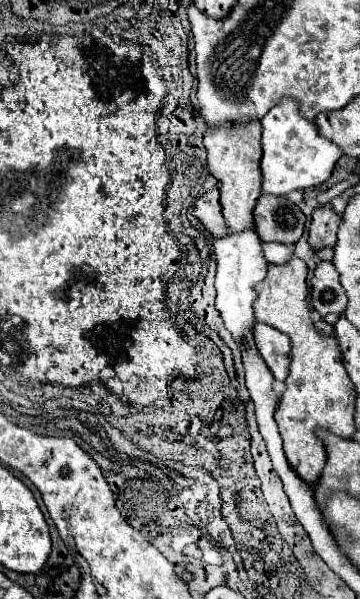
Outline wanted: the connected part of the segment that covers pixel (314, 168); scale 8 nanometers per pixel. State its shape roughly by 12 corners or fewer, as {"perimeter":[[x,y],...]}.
{"perimeter":[[286,99],[262,119],[262,191],[324,183],[342,149]]}

